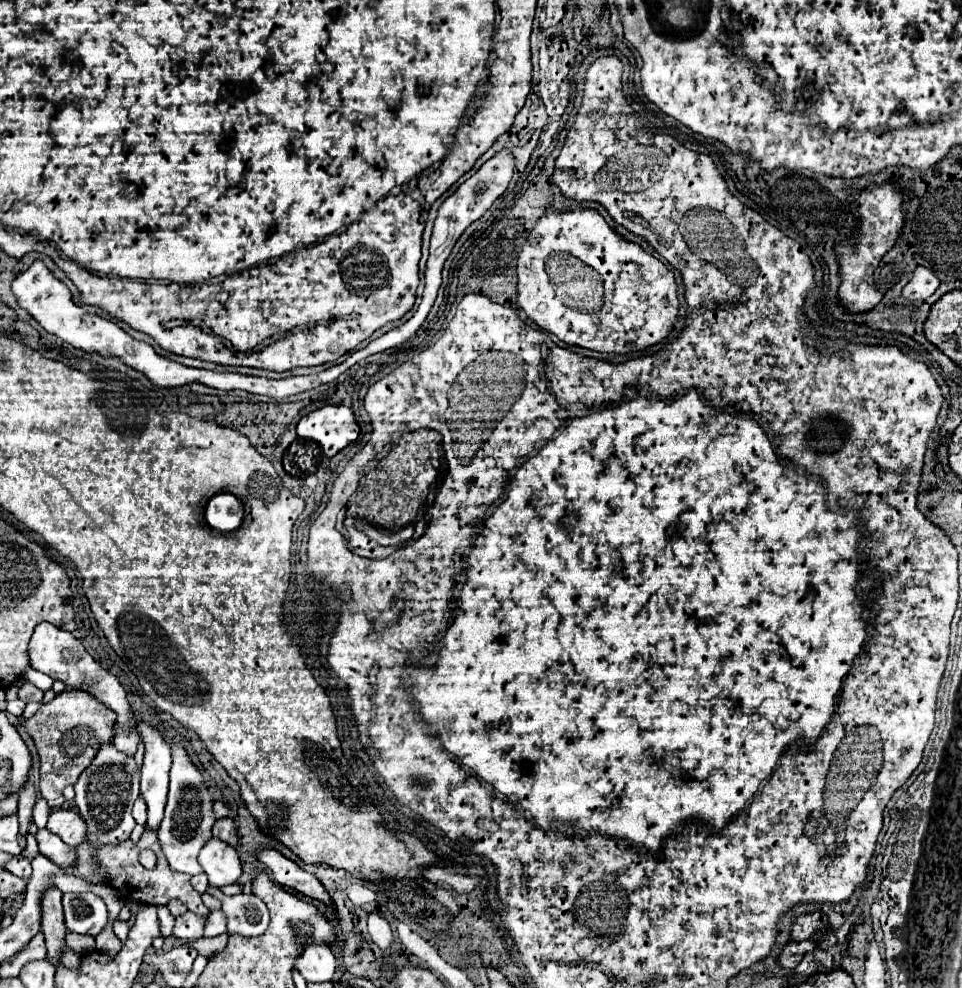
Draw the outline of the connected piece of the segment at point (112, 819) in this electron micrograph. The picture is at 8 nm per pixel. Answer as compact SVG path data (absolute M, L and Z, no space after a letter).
M111 742L101 744L91 766L83 770L79 780L75 782L75 804L81 816L85 816L87 822L87 840L77 846L77 870L85 874L85 878L99 878L105 880L105 874L97 870L97 864L93 862L93 850L91 846L103 846L103 844L117 844L125 842L135 828L135 820L131 816L133 802L139 798L139 768L133 756L117 750Z

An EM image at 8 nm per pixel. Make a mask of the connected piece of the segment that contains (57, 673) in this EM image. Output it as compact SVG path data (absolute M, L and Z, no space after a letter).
M41 622L33 636L31 636L31 642L29 642L29 666L51 676L53 680L61 680L67 684L67 688L83 688L87 690L89 694L93 694L95 698L99 698L99 702L103 702L105 706L109 706L117 718L119 718L119 726L123 728L135 728L135 722L133 722L133 712L131 712L131 706L127 702L127 696L125 696L125 690L123 686L119 684L119 680L105 672L83 648L83 644L69 632L65 632L63 628L57 628L53 624L45 624Z

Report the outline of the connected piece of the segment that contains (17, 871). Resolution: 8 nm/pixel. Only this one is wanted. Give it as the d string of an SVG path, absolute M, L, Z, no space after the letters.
M15 856L5 864L5 870L9 870L11 874L27 880L31 876L31 862L25 856Z

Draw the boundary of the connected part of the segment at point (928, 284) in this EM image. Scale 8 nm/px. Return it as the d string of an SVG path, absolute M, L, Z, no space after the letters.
M917 268L911 282L903 288L905 298L913 298L913 300L925 300L929 298L937 288L939 288L939 278L925 268Z

